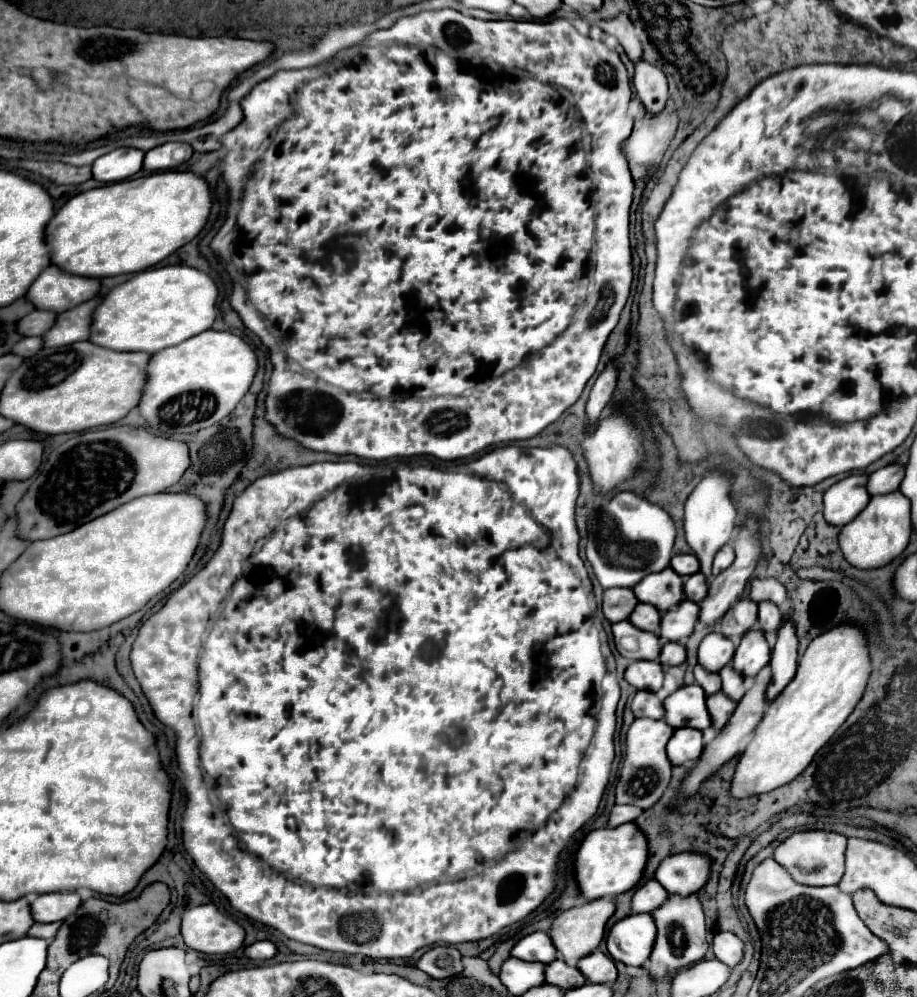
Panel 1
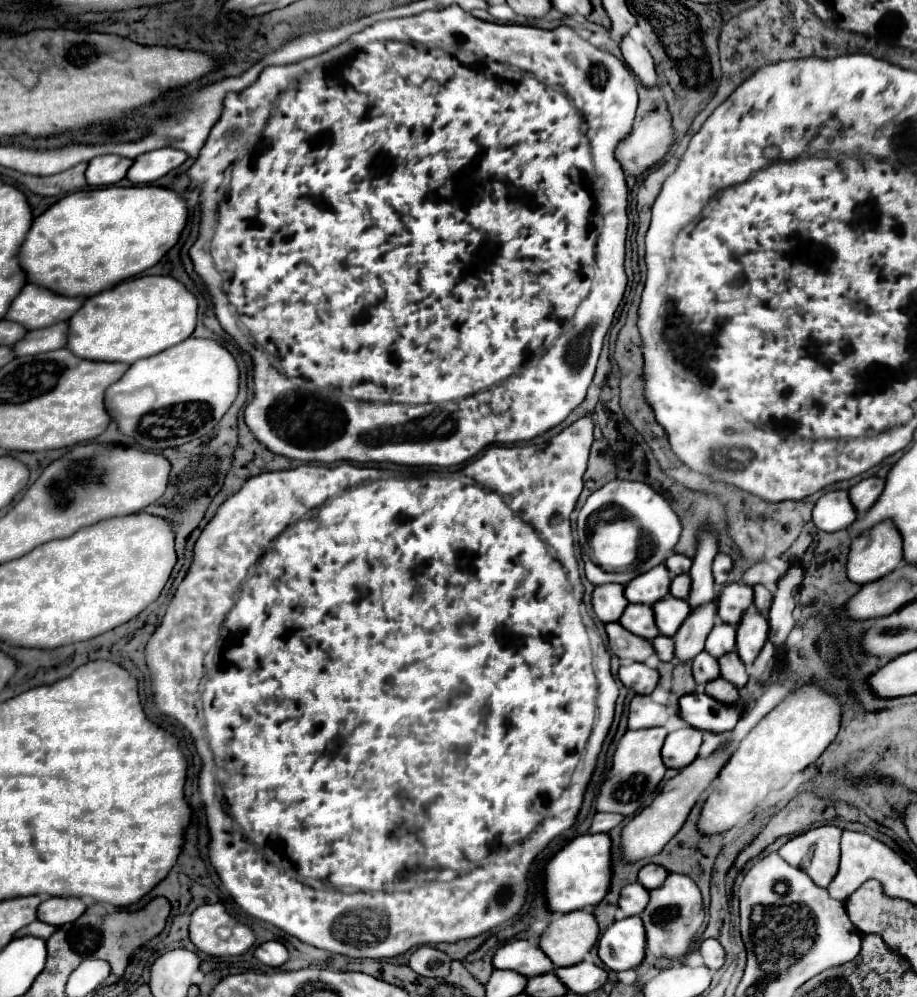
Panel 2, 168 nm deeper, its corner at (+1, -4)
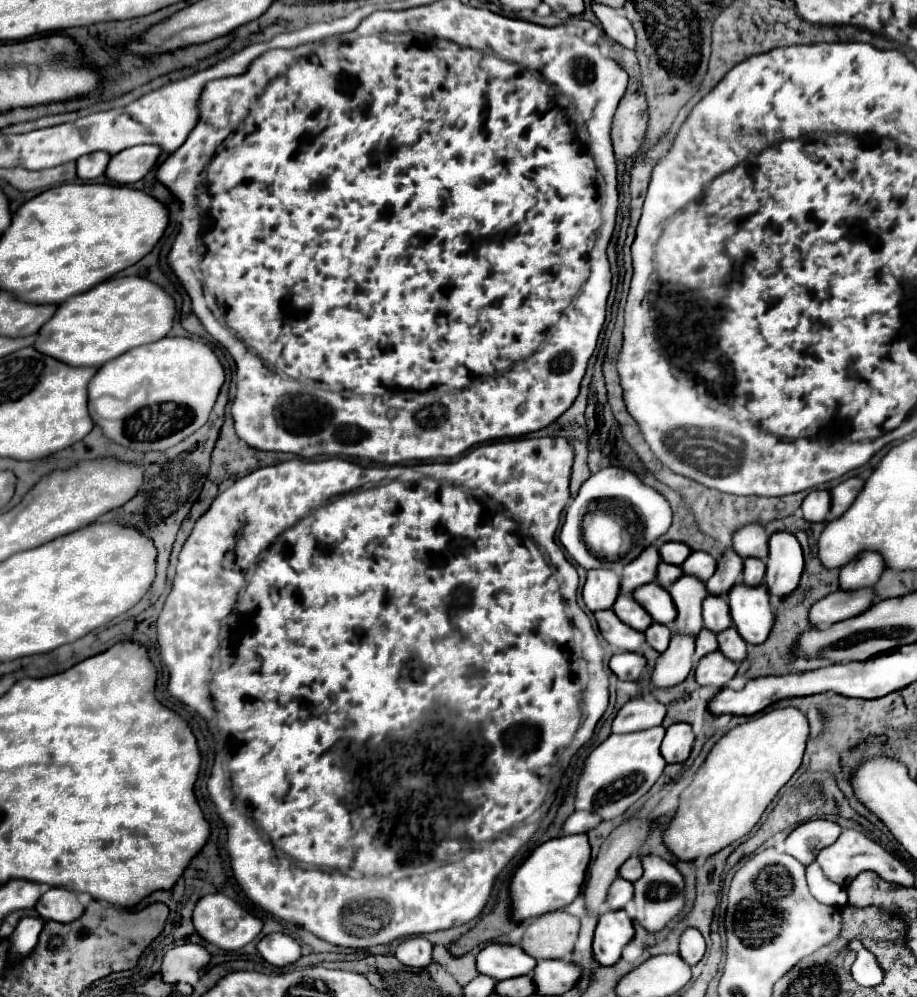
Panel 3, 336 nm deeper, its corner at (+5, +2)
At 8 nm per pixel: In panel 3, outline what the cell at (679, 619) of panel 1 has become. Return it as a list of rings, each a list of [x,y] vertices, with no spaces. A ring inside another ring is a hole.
[[[649,582],[647,586],[639,586],[637,590],[631,592],[631,596],[651,614],[651,618],[655,622],[671,624],[673,618],[677,616],[677,610],[673,606],[669,592],[663,586],[659,586],[657,582]]]

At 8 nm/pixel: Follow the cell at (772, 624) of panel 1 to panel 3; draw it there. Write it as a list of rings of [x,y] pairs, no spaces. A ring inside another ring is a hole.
[[[745,558],[743,560],[743,582],[745,584],[761,584],[765,578],[765,564],[759,558]]]

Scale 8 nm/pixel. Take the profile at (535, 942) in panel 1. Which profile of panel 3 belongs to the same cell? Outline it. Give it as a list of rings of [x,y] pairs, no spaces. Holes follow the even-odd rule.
[[[489,944],[477,956],[479,974],[491,976],[495,980],[527,976],[535,968],[535,964],[535,958],[529,958],[529,954],[521,950],[521,946]]]

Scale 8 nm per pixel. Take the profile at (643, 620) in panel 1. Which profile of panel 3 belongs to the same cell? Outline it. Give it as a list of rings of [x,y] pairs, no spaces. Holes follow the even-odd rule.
[[[621,594],[617,598],[617,602],[613,604],[613,610],[621,622],[629,624],[631,628],[635,628],[639,632],[645,632],[653,624],[651,616],[629,594]]]

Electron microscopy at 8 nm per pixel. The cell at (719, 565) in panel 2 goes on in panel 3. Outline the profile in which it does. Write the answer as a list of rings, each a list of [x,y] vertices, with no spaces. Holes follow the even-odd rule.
[[[691,552],[689,558],[681,564],[681,576],[695,576],[701,582],[707,582],[709,576],[713,576],[717,562],[713,556],[709,556],[707,552]]]

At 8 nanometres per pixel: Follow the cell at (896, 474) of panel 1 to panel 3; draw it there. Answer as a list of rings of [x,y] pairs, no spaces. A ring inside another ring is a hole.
[[[849,478],[841,484],[837,484],[833,490],[831,490],[831,518],[839,518],[857,498],[857,494],[861,492],[863,488],[863,480],[861,478]]]

